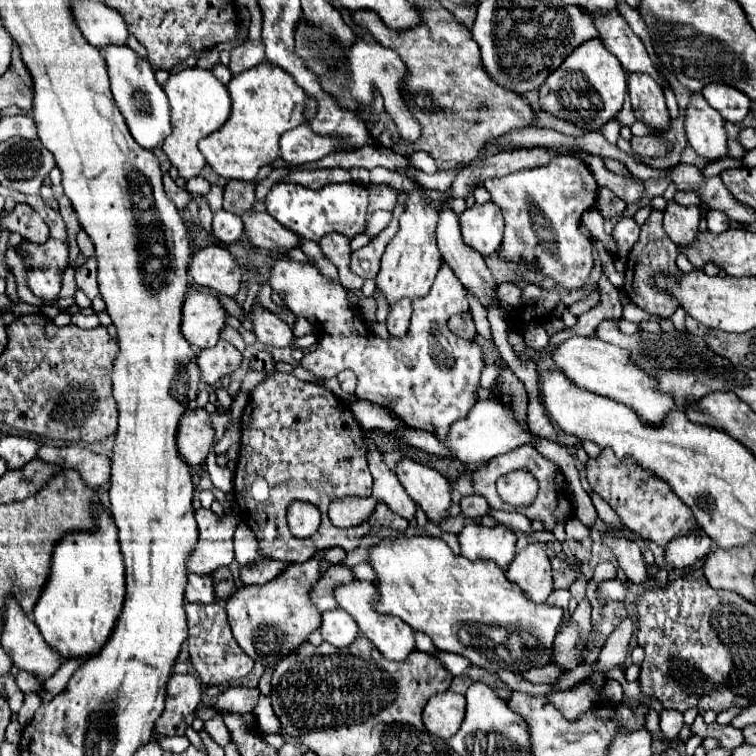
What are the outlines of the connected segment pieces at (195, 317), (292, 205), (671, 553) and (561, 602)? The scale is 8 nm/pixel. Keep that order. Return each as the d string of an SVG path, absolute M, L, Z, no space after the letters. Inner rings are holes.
M189 291L181 311L181 335L193 347L213 347L219 341L225 315L225 309L213 295Z
M275 183L265 197L267 213L277 219L285 229L311 239L321 241L327 233L343 233L355 237L365 229L367 217L367 189L359 183L329 183L319 191L313 191L299 183Z
M695 529L689 535L677 535L665 547L665 563L673 569L689 567L701 561L713 549L713 539L705 535L703 529Z
M563 589L563 591L553 591L553 595L549 595L547 603L549 603L549 605L555 605L555 607L561 607L561 609L567 609L569 597L571 597L571 593L569 593L567 589Z

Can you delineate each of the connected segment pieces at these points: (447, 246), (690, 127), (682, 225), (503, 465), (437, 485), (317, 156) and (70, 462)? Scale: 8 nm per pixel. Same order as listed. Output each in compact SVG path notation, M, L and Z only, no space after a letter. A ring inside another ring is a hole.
M447 195L441 199L441 209L439 209L439 221L437 221L437 245L439 245L439 251L445 259L445 263L453 269L453 273L459 277L459 281L487 307L491 299L497 299L497 291L491 289L495 285L495 279L493 275L489 273L485 261L481 255L477 255L477 251L465 247L465 241L461 239L461 225L459 225L459 215L453 211L451 207L451 201L453 197Z
M693 93L685 109L685 133L689 145L705 159L719 159L727 153L727 133L721 115L709 107L701 93Z
M667 201L663 227L667 235L677 245L691 243L699 233L699 207L697 205L679 205L677 201Z
M521 445L521 447L517 447L517 449L513 449L513 451L505 453L505 455L497 455L495 459L491 459L491 461L489 461L487 465L483 465L481 469L475 469L475 471L471 473L471 485L473 485L473 489L475 489L477 495L483 495L483 497L487 499L487 503L489 503L491 509L501 509L501 511L509 511L509 513L521 513L521 515L529 517L529 521L541 521L543 527L545 527L545 531L549 531L549 533L553 531L553 525L555 525L557 521L561 521L561 519L571 519L571 515L573 515L573 511L575 511L573 497L571 497L571 493L569 493L565 475L561 473L561 469L559 469L555 463L547 461L545 457L541 457L533 445ZM517 469L523 469L523 471L531 473L531 475L539 481L539 495L537 495L537 499L535 499L529 507L519 507L519 509L515 509L515 507L507 505L507 503L503 503L503 501L499 499L497 491L495 491L495 481L497 481L499 477L511 473L511 471L517 471Z
M401 459L395 465L395 475L433 523L445 519L445 511L451 503L451 489L439 471L411 459Z
M299 125L281 137L281 159L291 165L315 163L333 151L335 141L309 131L307 125Z
M69 445L61 449L41 447L37 451L37 459L61 469L75 469L89 487L101 487L111 477L111 459L105 455L97 455L81 445Z

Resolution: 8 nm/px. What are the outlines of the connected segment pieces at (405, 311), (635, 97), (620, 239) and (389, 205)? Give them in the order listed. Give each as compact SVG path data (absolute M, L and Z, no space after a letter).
M401 299L393 307L389 307L387 317L389 335L393 339L403 339L405 331L409 331L409 319L411 319L411 303L407 299Z
M627 73L627 91L635 117L645 125L667 129L671 123L663 89L651 75L645 73Z
M625 217L625 219L619 219L613 227L613 239L615 239L615 245L617 245L617 251L615 251L615 257L627 257L631 247L637 243L637 235L639 235L639 225L635 221L635 217Z
M379 185L379 187L375 187L375 193L369 197L369 213L373 213L375 209L389 209L389 211L393 211L393 207L395 207L395 193L391 191L391 187Z

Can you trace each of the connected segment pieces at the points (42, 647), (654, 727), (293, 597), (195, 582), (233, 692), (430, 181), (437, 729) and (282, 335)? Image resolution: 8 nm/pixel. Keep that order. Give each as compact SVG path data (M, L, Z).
M9 595L5 607L5 623L3 623L3 631L1 631L1 647L5 649L5 653L13 659L13 665L17 665L19 669L25 669L41 679L49 679L61 665L59 653L55 653L43 639L43 635L37 631L35 623L25 615L25 611L21 609L21 605L13 599L13 595Z
M649 709L649 715L645 717L645 727L653 733L653 739L663 739L659 731L659 713L655 709Z
M313 557L299 565L289 565L281 575L265 585L239 587L227 599L227 617L233 629L233 637L239 647L255 661L263 665L277 665L285 655L293 653L307 635L321 625L321 613L309 603L307 593L311 585L321 577L319 561Z
M187 575L187 585L185 585L185 601L187 603L213 603L213 581L209 575Z
M229 687L221 691L215 699L215 709L225 713L251 713L259 697L259 689L245 689L245 687Z
M473 163L457 165L457 167L451 167L451 169L439 169L439 171L433 173L433 175L427 175L427 173L419 171L419 169L413 169L413 177L415 177L423 187L427 187L427 189L447 191L447 189L451 187L453 179L455 179L455 177L457 177L465 167L469 167L469 165L473 165Z
M453 691L433 695L433 699L429 699L423 711L425 727L445 741L457 733L463 717L465 717L465 697Z
M261 305L251 307L253 333L261 345L267 347L289 347L293 343L293 331L271 311Z

